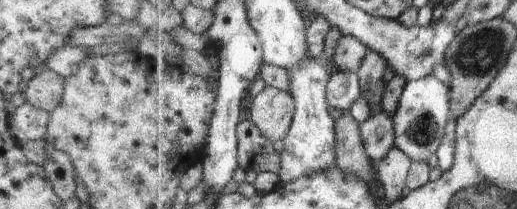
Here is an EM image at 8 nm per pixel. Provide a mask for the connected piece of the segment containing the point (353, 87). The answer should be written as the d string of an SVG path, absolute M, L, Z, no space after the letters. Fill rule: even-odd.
M338 70L328 83L326 97L328 97L329 105L335 113L348 112L356 103L356 99L362 95L363 91L360 91L362 89L359 73Z

